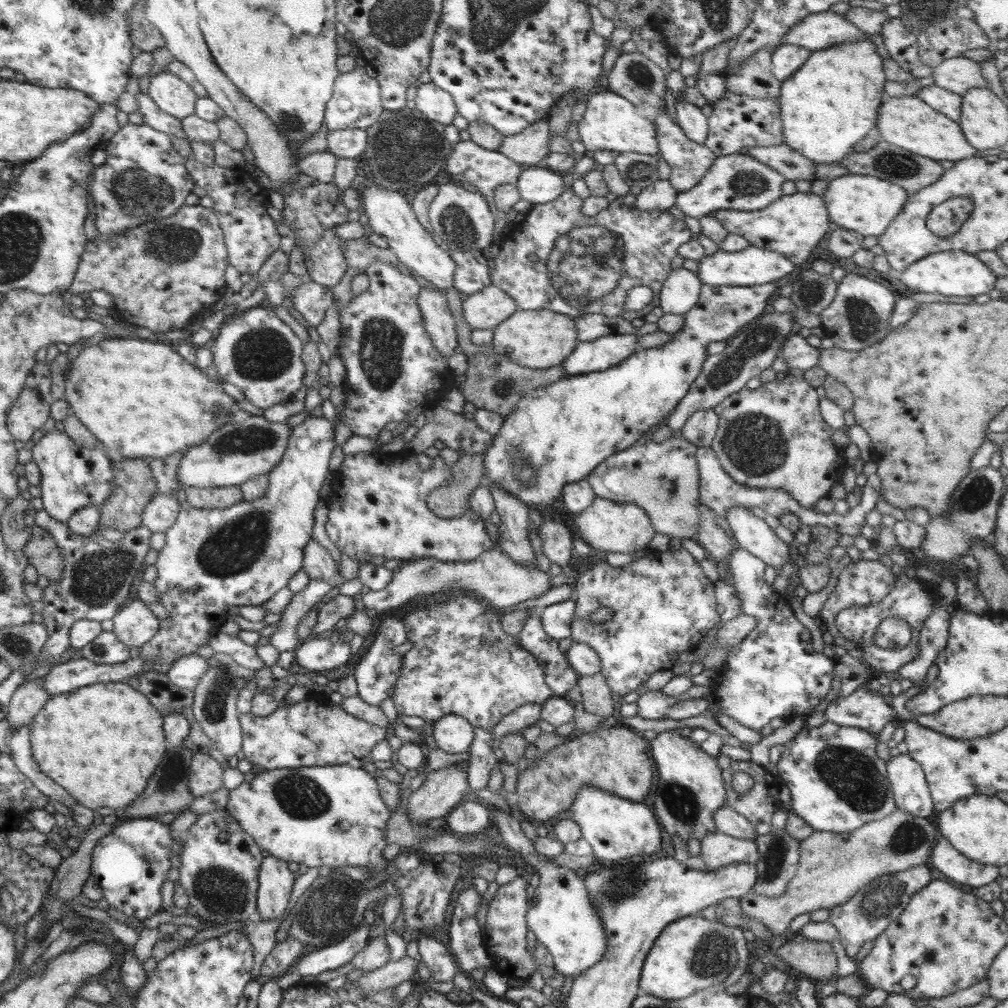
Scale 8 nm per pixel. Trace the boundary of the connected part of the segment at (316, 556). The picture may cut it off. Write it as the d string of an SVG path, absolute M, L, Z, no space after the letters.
M314 538L306 543L302 569L308 573L310 579L322 579L328 582L330 577L337 572L338 566L328 550Z

